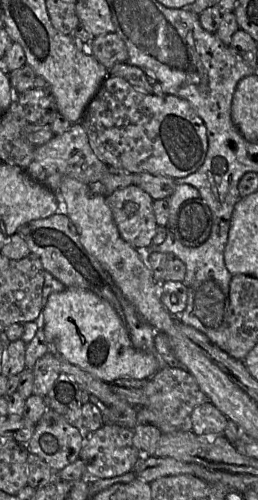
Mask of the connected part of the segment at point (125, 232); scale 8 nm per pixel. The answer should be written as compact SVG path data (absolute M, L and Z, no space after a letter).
M137 185L118 188L105 201L111 209L120 236L136 249L152 245L157 223L153 199Z

